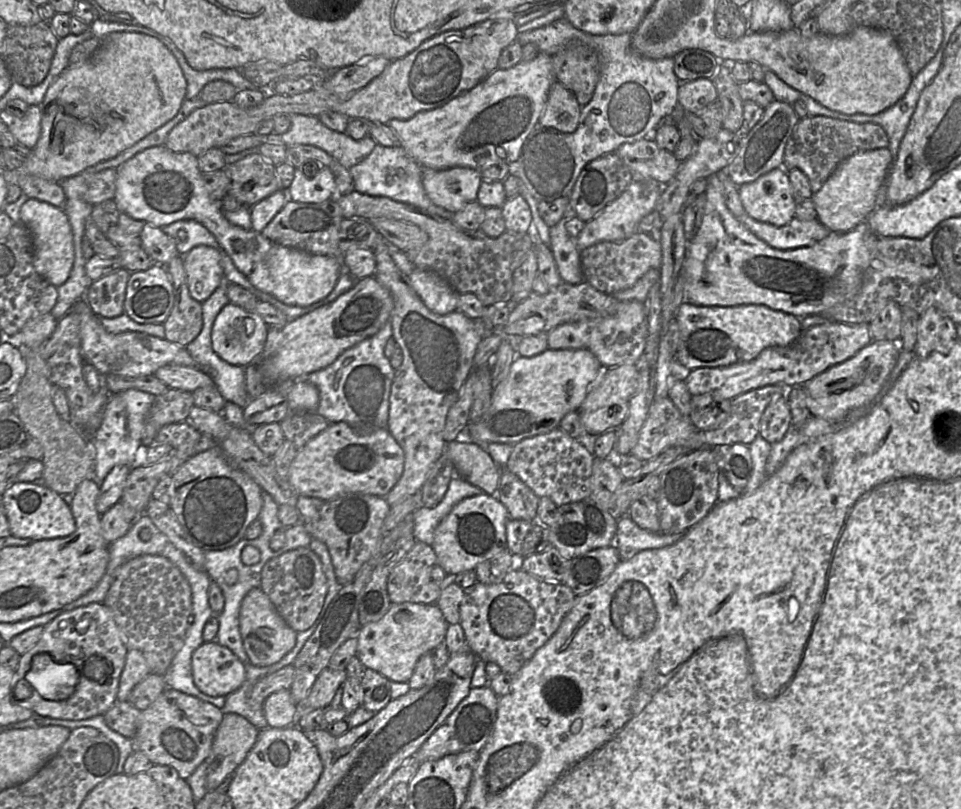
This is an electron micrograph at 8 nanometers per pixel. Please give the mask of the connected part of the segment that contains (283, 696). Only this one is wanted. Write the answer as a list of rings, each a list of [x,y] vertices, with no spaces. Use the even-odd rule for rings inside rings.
[[[290,689],[270,694],[263,705],[268,727],[284,728],[297,720],[297,703]]]

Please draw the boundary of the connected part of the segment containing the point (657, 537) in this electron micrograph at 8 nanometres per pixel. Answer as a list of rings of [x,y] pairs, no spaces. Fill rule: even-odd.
[[[625,515],[617,520],[617,531],[610,545],[619,550],[621,561],[625,561],[640,551],[663,548],[678,540],[679,534],[664,535],[641,529]]]

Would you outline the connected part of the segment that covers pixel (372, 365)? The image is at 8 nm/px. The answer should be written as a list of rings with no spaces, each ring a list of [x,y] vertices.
[[[387,321],[376,334],[345,350],[331,365],[304,378],[318,389],[316,414],[330,424],[345,422],[358,431],[387,428],[395,370],[384,356],[384,348],[392,335],[391,323]]]

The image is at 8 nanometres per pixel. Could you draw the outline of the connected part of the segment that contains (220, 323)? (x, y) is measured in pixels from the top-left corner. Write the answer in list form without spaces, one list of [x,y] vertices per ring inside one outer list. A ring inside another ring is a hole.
[[[228,302],[219,311],[213,322],[211,329],[212,349],[225,362],[245,368],[261,355],[268,331],[268,325],[258,314]]]

